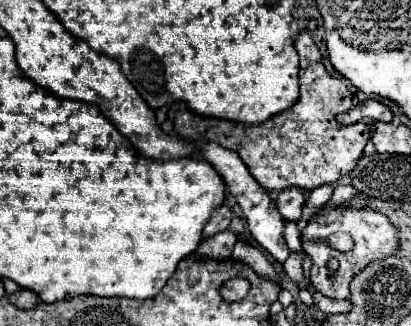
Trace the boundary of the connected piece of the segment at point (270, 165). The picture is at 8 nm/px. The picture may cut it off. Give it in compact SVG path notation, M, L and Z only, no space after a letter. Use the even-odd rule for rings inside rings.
M303 31L297 35L295 49L301 61L301 71L299 71L301 87L299 87L299 101L291 109L271 117L265 123L249 125L239 121L197 115L185 103L175 101L171 105L175 115L175 133L189 141L197 143L213 141L219 143L221 147L237 151L243 163L257 179L257 183L269 193L283 191L291 185L297 185L307 191L333 183L343 175L347 175L355 167L355 159L363 155L363 147L371 137L373 125L361 121L347 127L339 125L335 117L341 111L349 111L353 107L353 99L347 85L341 79L331 77L327 73L325 65L321 63L321 53L309 33Z

